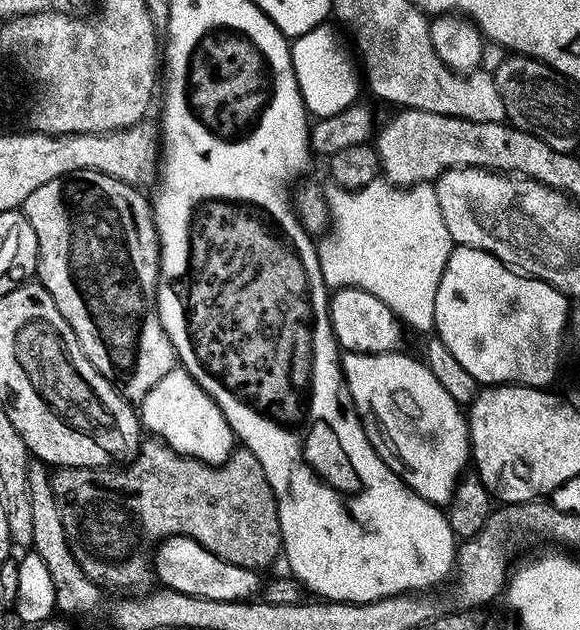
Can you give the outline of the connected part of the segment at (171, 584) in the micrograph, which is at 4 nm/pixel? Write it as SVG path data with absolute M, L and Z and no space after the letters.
M171 535L168 539L162 540L154 551L154 578L156 580L159 578L163 582L160 584L168 591L209 597L213 601L254 600L260 594L261 582L259 583L260 572L258 570L233 565L184 535Z

